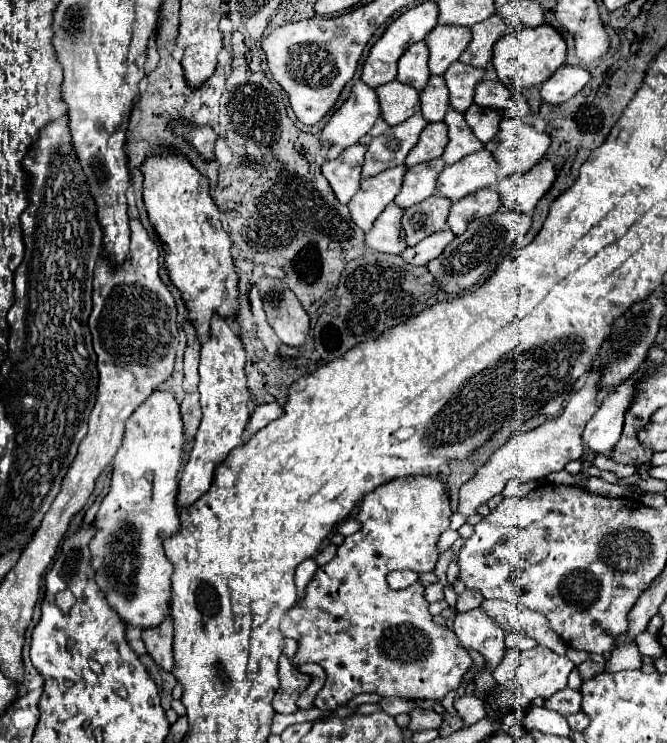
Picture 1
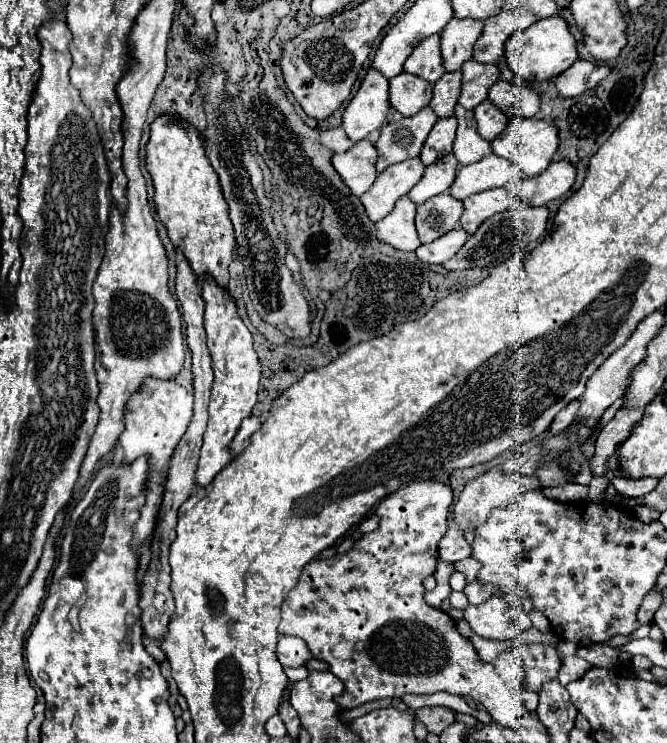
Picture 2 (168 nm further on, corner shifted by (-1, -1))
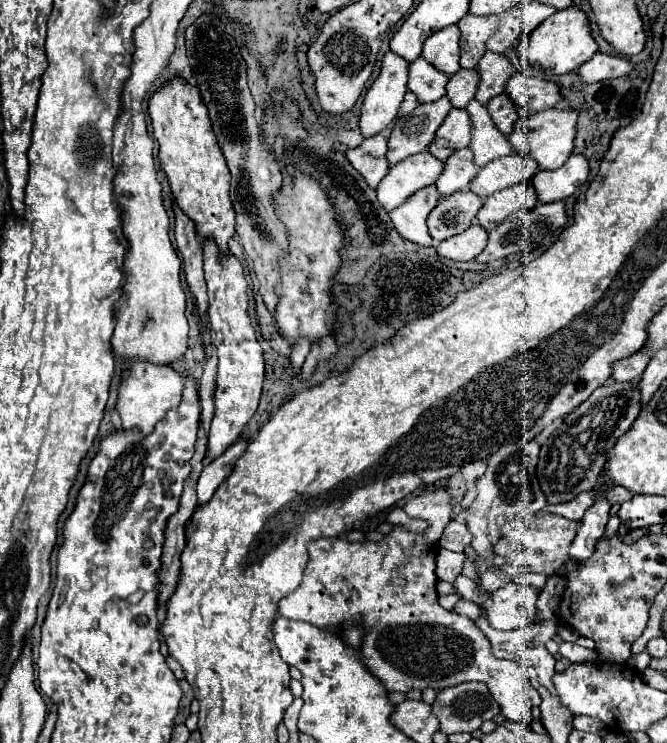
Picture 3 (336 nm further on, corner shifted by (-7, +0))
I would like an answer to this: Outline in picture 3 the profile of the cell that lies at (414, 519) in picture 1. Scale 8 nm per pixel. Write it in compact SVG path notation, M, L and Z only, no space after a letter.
M436 489L432 493L424 493L420 497L410 499L404 505L404 511L410 517L424 519L430 523L424 535L414 535L406 531L404 527L396 527L386 541L374 543L350 543L340 537L330 537L330 539L314 539L310 545L310 561L304 571L302 583L286 595L278 603L278 613L282 613L288 619L296 621L308 621L316 627L338 631L340 627L346 627L346 623L352 621L362 621L366 627L366 635L362 639L362 655L366 667L382 679L384 687L388 691L402 691L408 693L410 689L444 689L462 681L484 681L488 689L492 691L492 697L500 703L502 715L508 721L516 723L530 723L530 697L524 689L526 677L524 671L504 659L496 659L490 651L490 643L486 635L474 625L472 619L466 615L458 615L454 611L446 611L438 605L438 593L436 593L436 583L438 577L434 573L436 569L436 543L444 531L444 527L450 521L452 507L450 507L450 495L444 489Z

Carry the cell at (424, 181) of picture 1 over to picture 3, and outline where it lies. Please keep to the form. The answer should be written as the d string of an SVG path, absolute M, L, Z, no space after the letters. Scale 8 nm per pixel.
M470 147L458 149L446 161L440 179L436 181L436 187L442 195L450 195L454 191L468 189L468 185L472 183L476 173L478 173L478 167L474 165L472 149Z

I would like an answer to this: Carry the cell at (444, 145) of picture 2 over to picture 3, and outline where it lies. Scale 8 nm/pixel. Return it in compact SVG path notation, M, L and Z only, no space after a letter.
M452 109L448 119L444 119L444 127L436 133L436 139L430 143L430 153L438 159L446 161L456 149L462 149L472 139L470 115L466 109Z

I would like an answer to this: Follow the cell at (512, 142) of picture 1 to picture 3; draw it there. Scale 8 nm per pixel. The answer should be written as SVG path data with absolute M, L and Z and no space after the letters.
M544 109L530 113L528 117L520 117L514 124L514 129L509 136L512 141L514 152L523 153L523 143L529 147L529 154L538 161L542 169L558 169L566 163L574 149L574 139L576 139L576 111L560 111L560 109Z

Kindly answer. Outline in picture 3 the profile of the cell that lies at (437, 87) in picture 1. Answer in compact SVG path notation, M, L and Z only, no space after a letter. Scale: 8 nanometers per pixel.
M460 69L456 75L452 75L450 83L446 85L446 95L452 101L454 107L466 107L470 99L474 99L478 89L480 75L476 69Z

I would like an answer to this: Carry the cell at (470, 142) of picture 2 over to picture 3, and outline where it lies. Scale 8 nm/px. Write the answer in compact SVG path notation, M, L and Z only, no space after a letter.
M472 99L472 103L468 103L466 111L470 113L472 119L472 141L470 141L470 149L474 151L474 163L478 167L484 167L486 163L504 157L504 155L512 155L514 147L508 141L506 135L502 135L498 131L498 127L492 123L490 113L486 111L486 107Z

